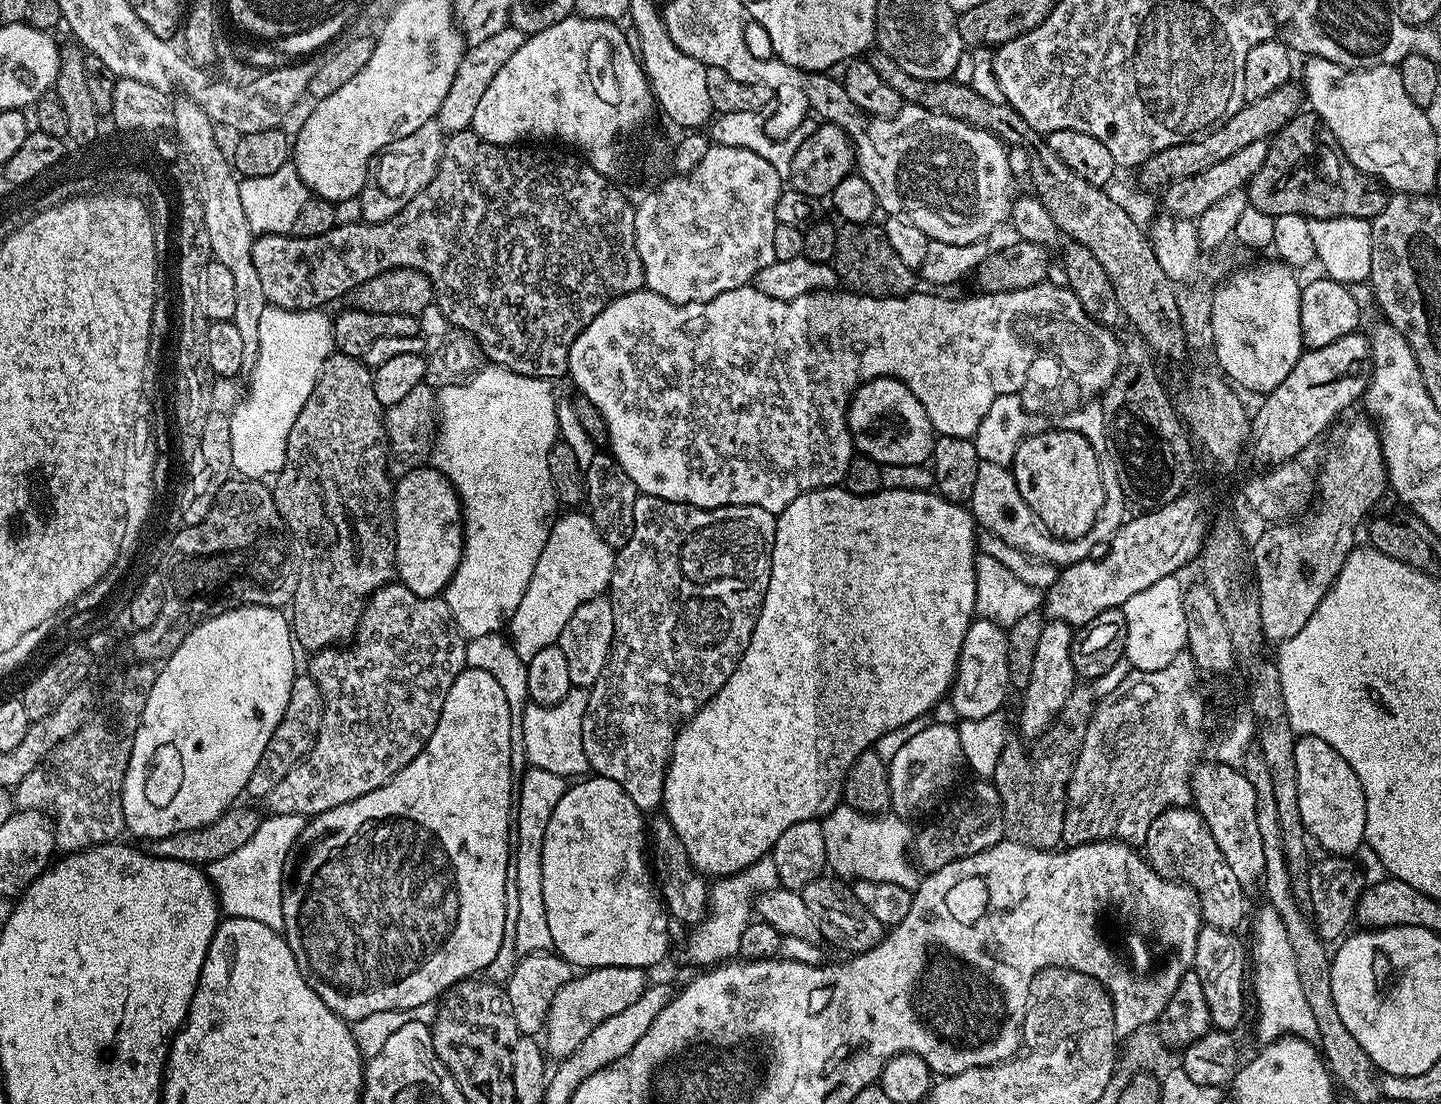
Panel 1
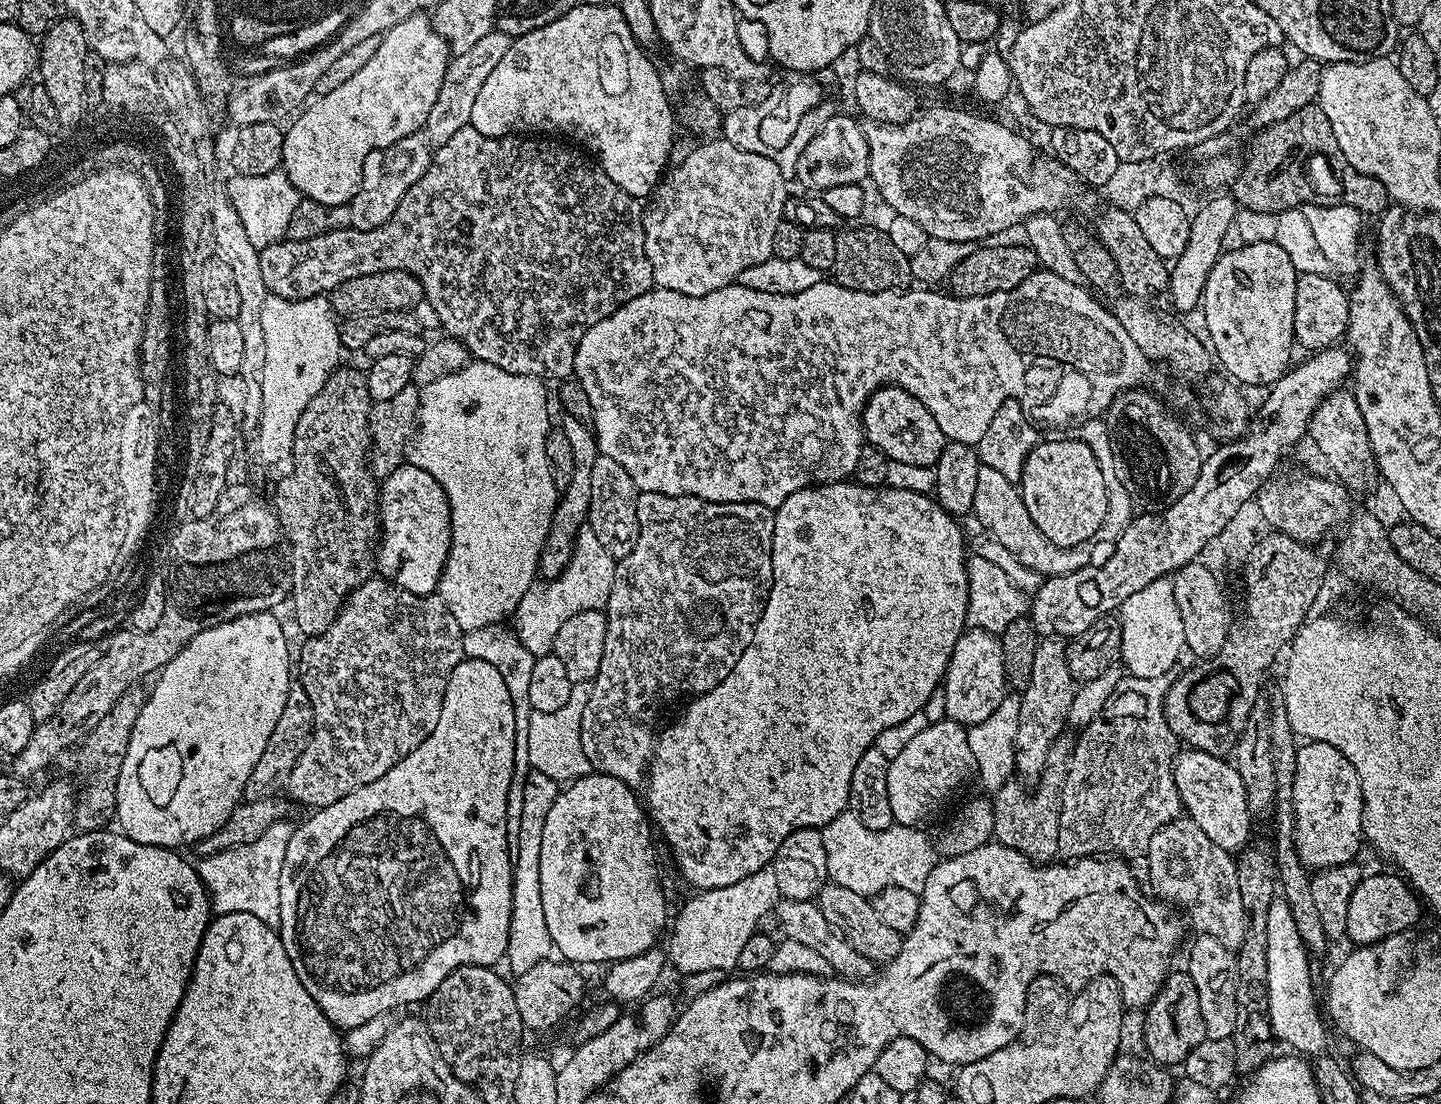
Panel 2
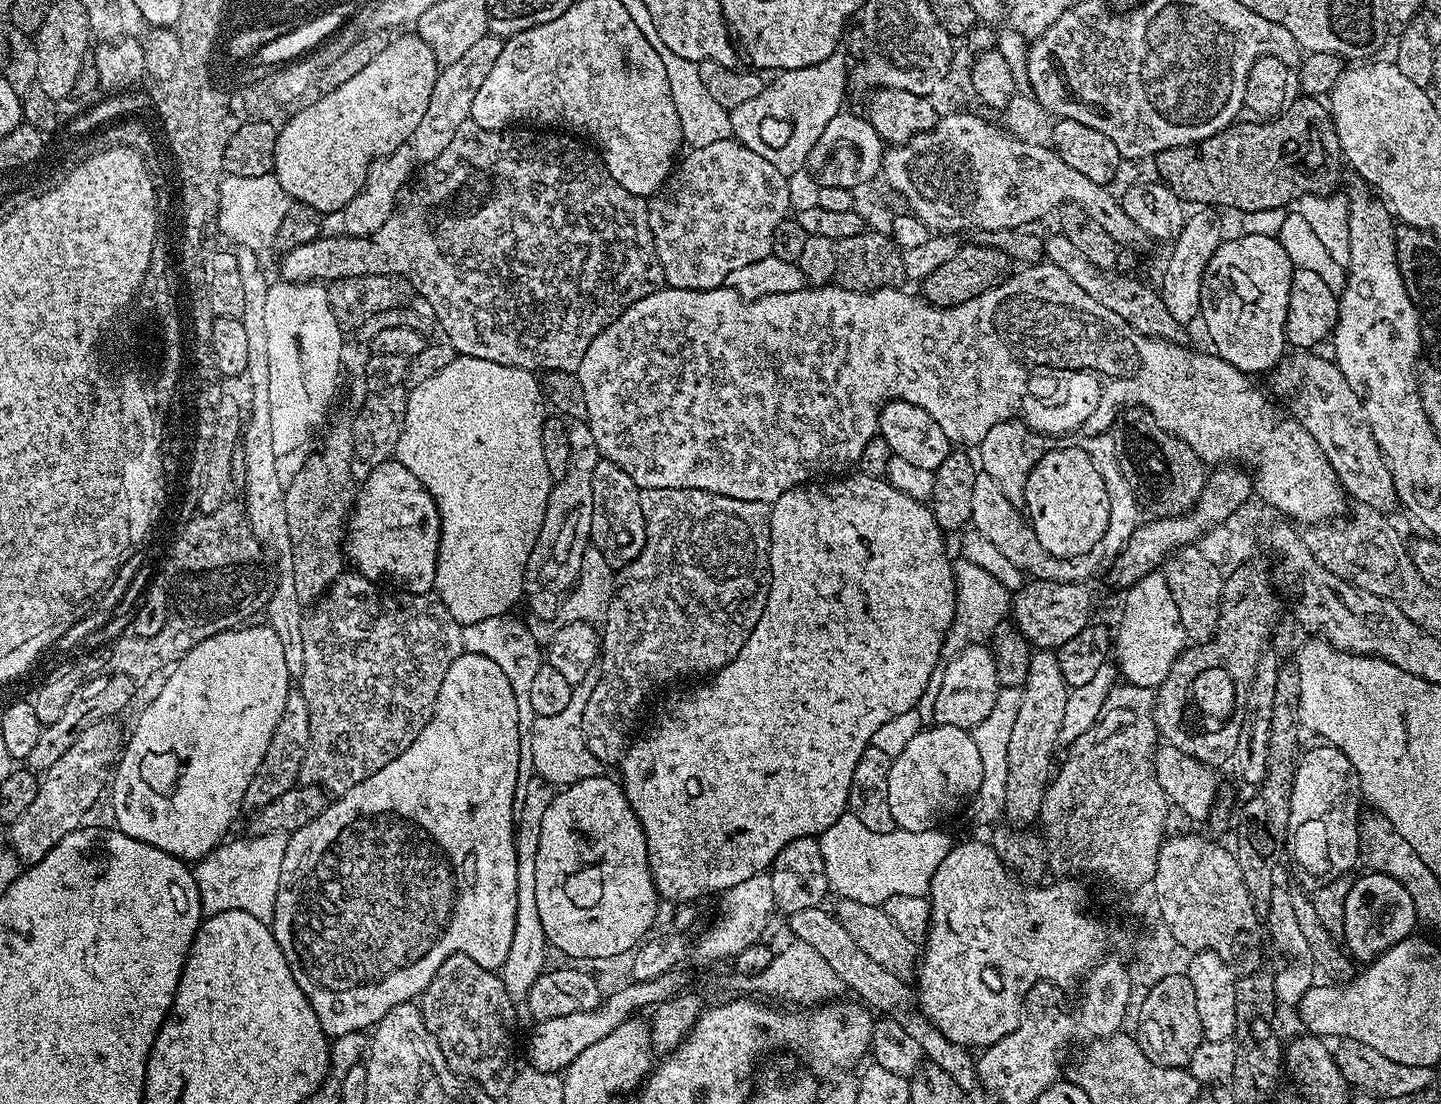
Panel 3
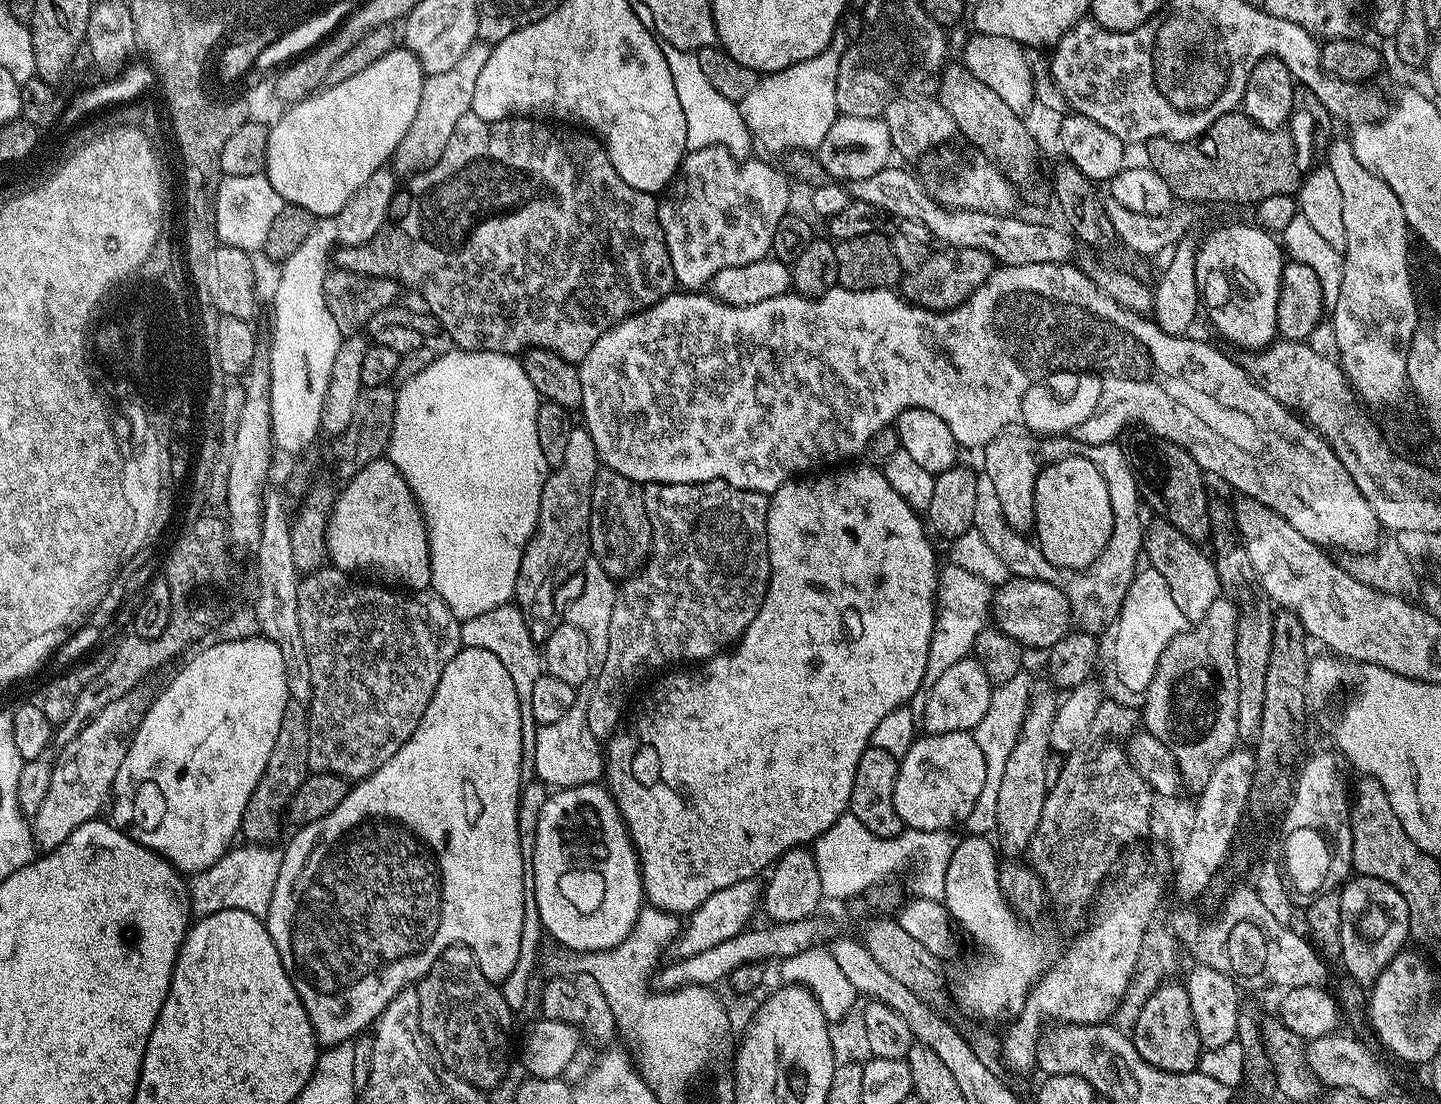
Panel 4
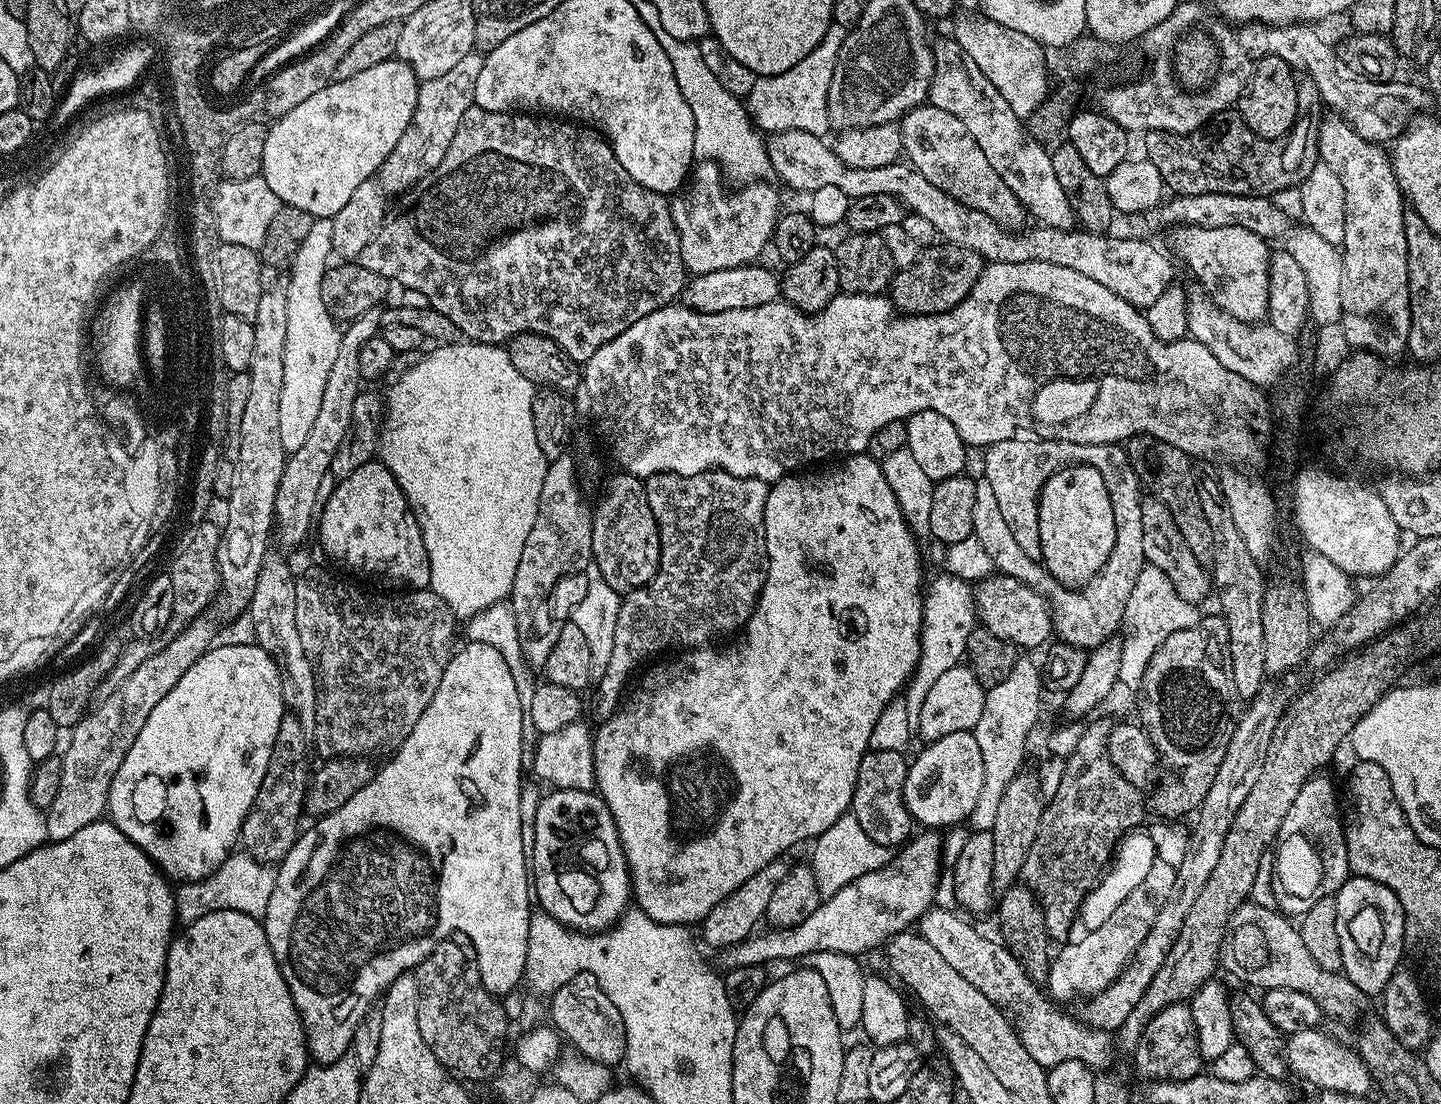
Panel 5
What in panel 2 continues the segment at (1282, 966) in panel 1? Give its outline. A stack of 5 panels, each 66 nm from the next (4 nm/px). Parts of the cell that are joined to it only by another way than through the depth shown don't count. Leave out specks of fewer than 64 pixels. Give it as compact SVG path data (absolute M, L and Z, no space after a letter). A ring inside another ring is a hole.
M1276 894L1270 904L1267 919L1267 963L1269 1019L1273 1035L1297 1053L1319 1058L1327 1053L1327 1023L1316 1008L1312 992L1310 954L1301 942L1301 935L1290 915L1290 906L1283 896ZM1321 1016L1321 1019L1320 1019ZM1326 1025L1326 1026L1325 1026ZM1281 1039L1281 1040L1280 1040Z

